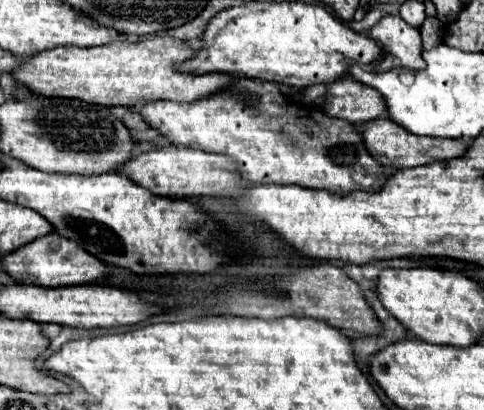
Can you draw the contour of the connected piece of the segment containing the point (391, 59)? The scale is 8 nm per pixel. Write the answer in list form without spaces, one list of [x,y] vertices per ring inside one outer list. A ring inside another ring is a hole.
[[[384,16],[376,22],[368,36],[376,40],[384,48],[384,56],[374,64],[374,70],[390,70],[390,68],[408,68],[422,70],[426,66],[422,62],[422,42],[418,28],[406,24],[400,16]]]

